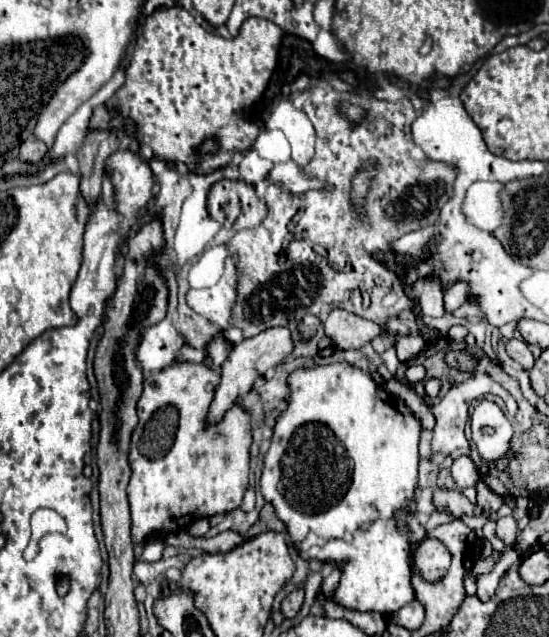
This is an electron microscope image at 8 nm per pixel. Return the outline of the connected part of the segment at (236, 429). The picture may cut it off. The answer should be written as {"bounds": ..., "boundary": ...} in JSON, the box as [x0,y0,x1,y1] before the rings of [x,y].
{"bounds":[127,362,251,544],"boundary":[[[205,362],[201,364],[173,364],[173,366],[167,366],[163,368],[161,372],[155,372],[151,374],[149,378],[145,378],[143,386],[143,394],[137,402],[137,414],[139,414],[139,424],[137,428],[133,430],[133,436],[131,436],[131,450],[129,450],[129,466],[131,466],[131,482],[129,482],[129,488],[127,488],[127,494],[129,494],[129,506],[131,506],[131,536],[133,536],[133,544],[147,544],[149,538],[157,538],[157,536],[167,536],[171,532],[181,532],[181,530],[187,530],[195,520],[199,518],[205,518],[205,516],[215,516],[215,514],[227,514],[235,508],[241,506],[241,500],[243,500],[243,494],[247,490],[247,476],[249,476],[249,446],[251,446],[251,422],[249,422],[249,414],[239,406],[235,404],[227,414],[225,418],[215,424],[215,426],[207,426],[205,424],[205,416],[209,412],[209,404],[213,400],[213,390],[217,388],[219,384],[219,374],[215,370],[211,370]]]}

